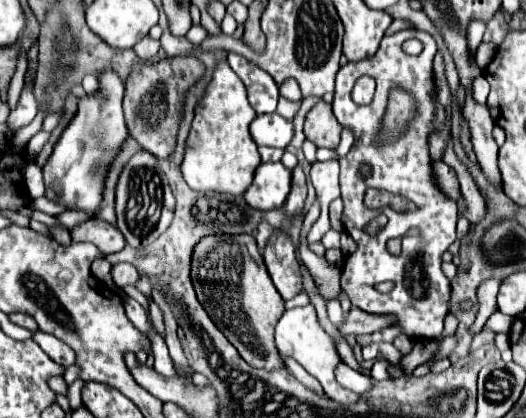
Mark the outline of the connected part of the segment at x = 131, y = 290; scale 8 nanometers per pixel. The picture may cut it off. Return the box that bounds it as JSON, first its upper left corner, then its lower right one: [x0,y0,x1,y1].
[123,286,154,329]

